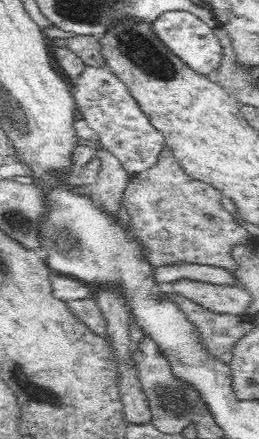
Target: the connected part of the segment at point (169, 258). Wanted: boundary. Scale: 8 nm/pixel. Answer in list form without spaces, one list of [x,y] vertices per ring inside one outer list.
[[[167,145],[151,168],[128,175],[121,196],[135,234],[147,247],[145,257],[155,268],[179,262],[220,266],[227,270],[237,268],[237,261],[231,258],[232,248],[217,236],[220,231],[217,208],[221,208],[217,192],[209,184],[181,171]]]

